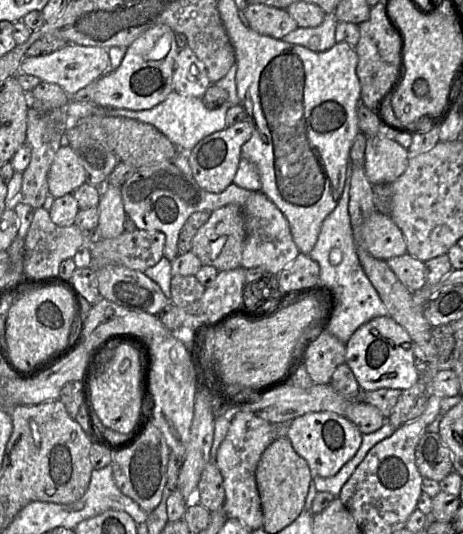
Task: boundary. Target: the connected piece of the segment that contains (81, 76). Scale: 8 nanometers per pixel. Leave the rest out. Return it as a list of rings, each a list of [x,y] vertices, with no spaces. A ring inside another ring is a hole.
[[[68,43],[63,48],[47,55],[25,56],[20,63],[19,72],[36,76],[44,82],[58,84],[68,95],[72,96],[91,82],[96,82],[106,73],[109,65],[107,49]]]

